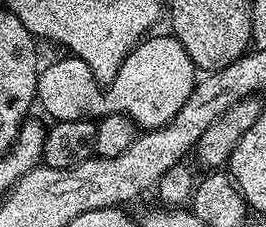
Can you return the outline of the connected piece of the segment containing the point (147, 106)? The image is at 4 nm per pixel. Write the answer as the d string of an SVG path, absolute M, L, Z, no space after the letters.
M155 33L153 36L139 42L126 55L124 72L108 83L103 89L106 90L103 94L98 91L101 90L100 83L94 79L92 68L88 68L88 64L84 60L73 56L62 56L66 58L58 58L55 62L48 63L47 66L45 63L38 72L38 83L34 93L37 105L39 107L42 105L43 112L54 122L97 120L106 117L107 114L127 114L134 122L135 127L141 128L143 131L160 128L174 118L176 112L180 112L184 100L188 100L188 96L194 91L196 81L196 68L188 56L188 52L184 52L184 44L180 44L180 40L176 40L173 33L165 33Z

